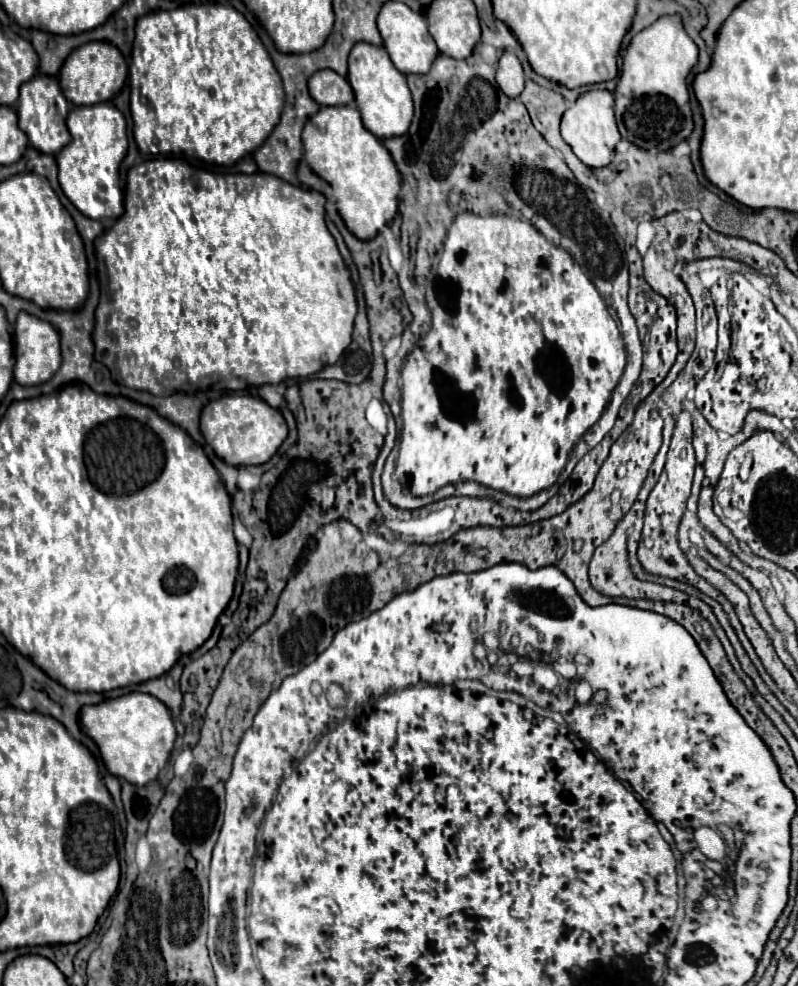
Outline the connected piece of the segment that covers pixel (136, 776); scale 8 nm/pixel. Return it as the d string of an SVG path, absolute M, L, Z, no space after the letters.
M128 693L98 705L86 705L80 723L84 733L98 745L106 769L132 785L152 783L166 767L176 741L176 727L168 707L146 693Z

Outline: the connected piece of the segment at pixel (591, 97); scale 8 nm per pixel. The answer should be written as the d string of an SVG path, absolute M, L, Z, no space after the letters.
M600 89L582 93L578 101L564 113L560 133L582 163L594 169L606 167L612 161L616 143L622 139L614 119L614 95L610 91L600 91Z

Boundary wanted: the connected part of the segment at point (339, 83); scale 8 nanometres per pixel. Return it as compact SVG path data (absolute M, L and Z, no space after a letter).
M332 69L316 71L310 77L308 87L310 87L310 95L320 105L350 105L350 103L354 103L354 91L352 91L348 79L338 75Z

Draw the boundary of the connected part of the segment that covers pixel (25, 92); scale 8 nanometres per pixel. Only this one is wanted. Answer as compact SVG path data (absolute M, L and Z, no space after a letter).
M36 75L32 81L24 83L20 87L20 99L18 99L18 123L20 129L24 129L24 133L30 139L30 145L46 155L56 155L62 147L68 145L68 141L72 141L68 127L66 127L66 117L68 117L68 101L60 91L58 79L50 77L50 75Z

